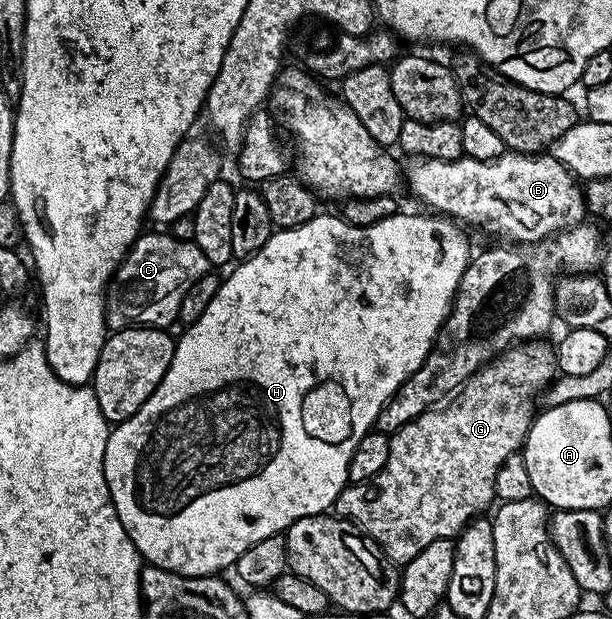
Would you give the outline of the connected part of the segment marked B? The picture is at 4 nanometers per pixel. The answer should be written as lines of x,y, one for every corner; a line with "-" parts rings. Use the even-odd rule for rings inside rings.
507,153
492,161
476,161
465,157
452,161
410,157
405,161
405,186
410,186
411,193
426,206
423,208
456,221
467,219
470,223
487,223
488,226
503,231
510,238
507,240
517,241
522,245
540,243
557,235
559,231
577,227
588,215
586,197
579,180
549,153

